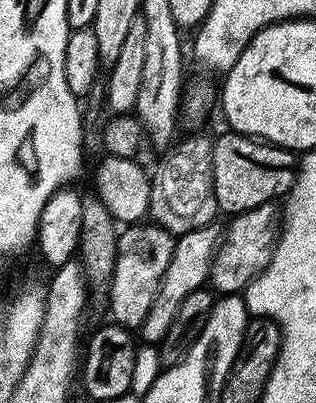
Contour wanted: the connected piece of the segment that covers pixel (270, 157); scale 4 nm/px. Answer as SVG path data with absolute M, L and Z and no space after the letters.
M234 131L217 137L213 145L213 176L217 206L229 217L248 215L260 207L268 207L284 200L297 183L299 159L285 147L255 140Z

